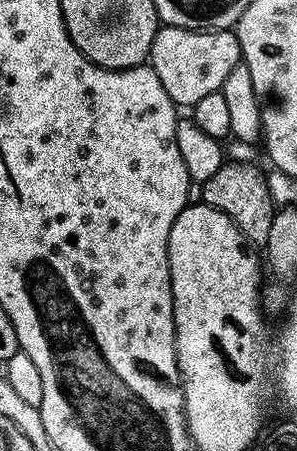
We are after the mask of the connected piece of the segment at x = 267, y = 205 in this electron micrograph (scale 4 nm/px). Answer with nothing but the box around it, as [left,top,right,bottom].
[200,160,276,246]

